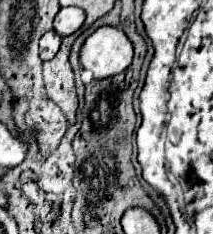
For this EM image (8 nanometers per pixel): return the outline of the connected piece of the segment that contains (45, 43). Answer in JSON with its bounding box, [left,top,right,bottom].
[40,31,62,61]

